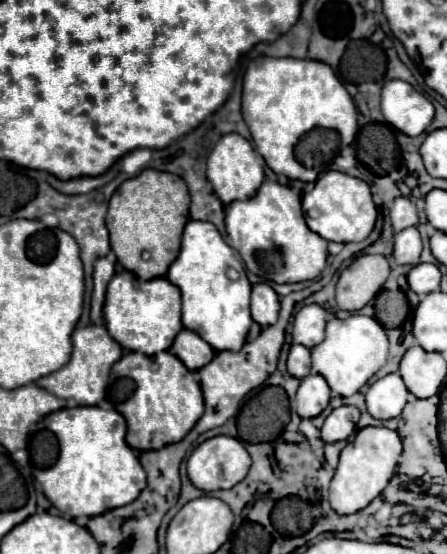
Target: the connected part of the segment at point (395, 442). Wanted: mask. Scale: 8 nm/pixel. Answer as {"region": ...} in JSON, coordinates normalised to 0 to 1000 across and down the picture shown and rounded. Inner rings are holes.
{"region":[[[821,769],[799,780],[794,794],[781,798],[758,827],[754,852],[736,877],[736,910],[754,928],[794,928],[839,903],[870,874],[888,827],[897,819],[897,791],[884,776]]]}

